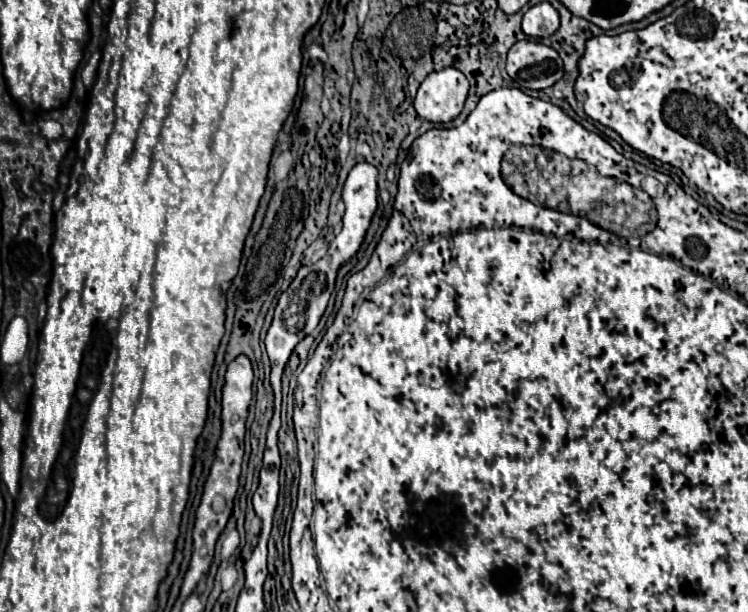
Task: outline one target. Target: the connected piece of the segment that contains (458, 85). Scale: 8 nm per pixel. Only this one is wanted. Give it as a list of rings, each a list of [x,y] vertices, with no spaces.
[[[456,67],[432,71],[418,87],[414,107],[418,115],[432,123],[456,119],[468,97],[468,79]]]

